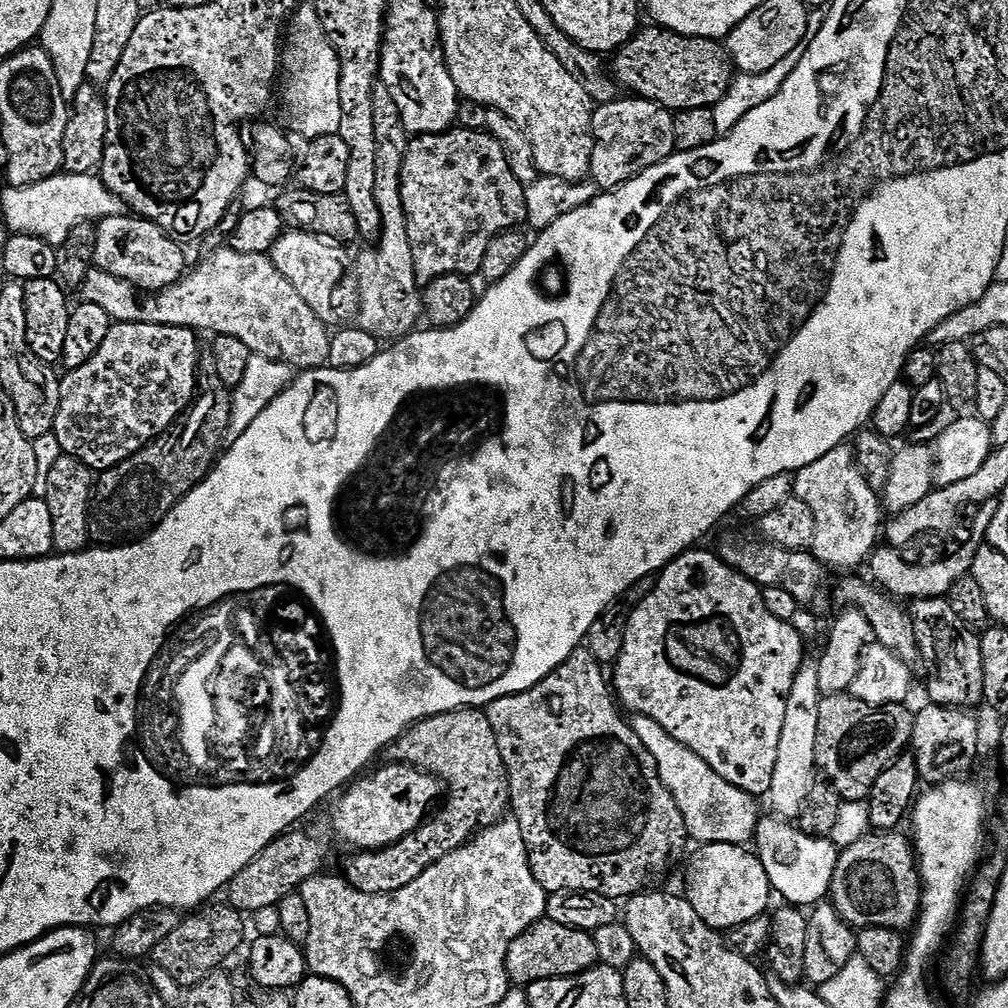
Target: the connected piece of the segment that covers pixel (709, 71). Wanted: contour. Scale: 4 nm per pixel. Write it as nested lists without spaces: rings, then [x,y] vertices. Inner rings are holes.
[[[651,27],[637,31],[615,53],[616,61],[610,64],[610,72],[617,85],[629,88],[633,97],[653,100],[673,113],[716,105],[734,77],[727,47],[716,38],[678,36],[668,28]]]

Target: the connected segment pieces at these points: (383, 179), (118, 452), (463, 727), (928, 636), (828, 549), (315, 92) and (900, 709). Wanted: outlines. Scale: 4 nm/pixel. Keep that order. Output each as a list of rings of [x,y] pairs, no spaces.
[[[377,83],[372,95],[374,106],[374,142],[376,143],[376,161],[378,170],[374,178],[374,198],[378,198],[378,210],[382,214],[382,226],[378,243],[369,252],[364,252],[356,260],[356,284],[360,287],[360,320],[358,327],[366,334],[374,334],[381,342],[396,340],[400,342],[413,331],[412,328],[422,320],[424,297],[422,282],[414,270],[414,250],[408,233],[408,219],[402,206],[402,166],[408,152],[410,133],[404,127],[390,98],[390,90]]]
[[[113,323],[110,334],[106,334],[106,342],[102,342],[102,346],[98,346],[98,354],[94,354],[94,358],[90,358],[90,362],[86,362],[86,366],[78,366],[63,373],[60,381],[60,409],[56,415],[54,429],[56,444],[60,447],[59,451],[65,456],[78,458],[87,468],[91,468],[93,473],[103,474],[114,465],[122,463],[126,458],[141,452],[153,440],[163,436],[173,424],[177,423],[187,413],[194,397],[197,395],[198,376],[196,380],[196,371],[201,371],[202,368],[202,351],[200,352],[200,344],[196,339],[198,339],[197,333],[190,328],[166,326],[165,324]]]
[[[460,708],[456,712],[427,716],[396,741],[394,751],[397,761],[421,768],[440,781],[446,789],[444,809],[389,848],[360,850],[352,854],[344,872],[364,896],[388,898],[410,886],[410,882],[446,854],[467,844],[476,833],[505,819],[512,799],[508,771],[502,762],[502,750],[498,750],[498,738],[494,726],[490,726],[487,711]]]
[[[951,599],[913,600],[910,604],[910,615],[919,659],[924,659],[924,668],[928,671],[928,697],[933,704],[941,704],[944,708],[963,708],[972,710],[975,704],[984,704],[983,696],[983,664],[980,636],[960,616],[956,604]]]
[[[845,442],[839,444],[834,450],[830,450],[830,454],[826,454],[822,458],[818,458],[818,462],[810,462],[810,466],[806,466],[805,468],[800,469],[799,472],[795,473],[794,476],[794,496],[795,499],[801,500],[802,502],[806,502],[806,506],[810,506],[810,514],[814,514],[814,526],[816,529],[814,530],[814,538],[812,539],[811,553],[816,557],[817,560],[820,561],[821,564],[827,566],[829,569],[832,568],[852,568],[848,570],[856,570],[856,567],[859,566],[860,563],[867,561],[869,557],[871,557],[874,549],[877,547],[878,541],[876,539],[881,539],[882,536],[882,520],[880,524],[880,512],[882,513],[882,500],[878,495],[877,489],[876,492],[874,489],[868,485],[869,477],[863,470],[856,465],[856,454],[851,443]]]
[[[301,3],[287,21],[286,43],[282,48],[282,87],[278,96],[284,99],[283,123],[289,133],[297,132],[305,141],[339,133],[342,126],[340,59],[322,26],[315,3]]]
[[[851,694],[843,695],[825,695],[820,701],[820,709],[818,710],[818,738],[816,739],[816,767],[821,773],[824,772],[829,776],[830,786],[837,794],[840,795],[841,801],[867,801],[872,794],[874,782],[878,782],[878,774],[882,774],[882,770],[886,770],[893,764],[896,759],[905,755],[909,751],[912,742],[912,731],[914,730],[914,722],[916,721],[913,709],[908,709],[907,703],[903,704],[882,704],[874,705],[862,702],[858,698],[854,698]]]

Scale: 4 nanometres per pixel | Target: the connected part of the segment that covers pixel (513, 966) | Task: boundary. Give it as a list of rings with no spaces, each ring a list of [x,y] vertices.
[[[547,918],[532,924],[516,938],[506,956],[508,978],[516,986],[527,986],[539,980],[553,980],[559,976],[577,976],[595,968],[599,963],[593,933],[574,930]]]

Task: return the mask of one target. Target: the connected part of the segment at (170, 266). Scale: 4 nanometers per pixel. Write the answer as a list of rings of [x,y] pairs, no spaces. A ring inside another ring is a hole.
[[[125,214],[99,221],[95,227],[95,267],[114,274],[114,278],[122,278],[138,290],[155,294],[178,283],[186,275],[184,252],[179,248],[181,245],[168,233],[163,232],[154,221],[145,220],[135,214]]]

